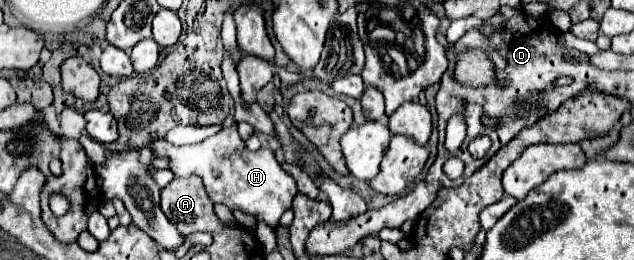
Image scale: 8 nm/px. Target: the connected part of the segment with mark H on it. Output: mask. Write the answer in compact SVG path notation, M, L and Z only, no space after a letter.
M237 126L223 128L219 134L191 146L173 146L167 140L157 140L149 144L151 152L157 158L169 160L169 170L177 178L199 176L205 184L205 190L213 202L225 204L229 210L241 210L255 218L261 218L269 228L279 226L279 218L285 210L291 208L291 200L297 194L293 178L279 166L273 158L273 150L261 148L249 152L237 134Z

